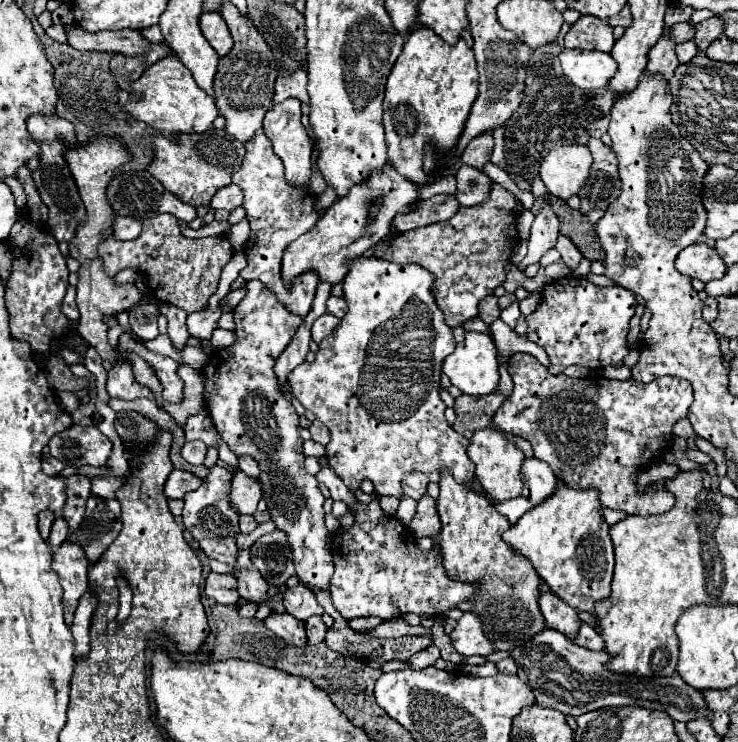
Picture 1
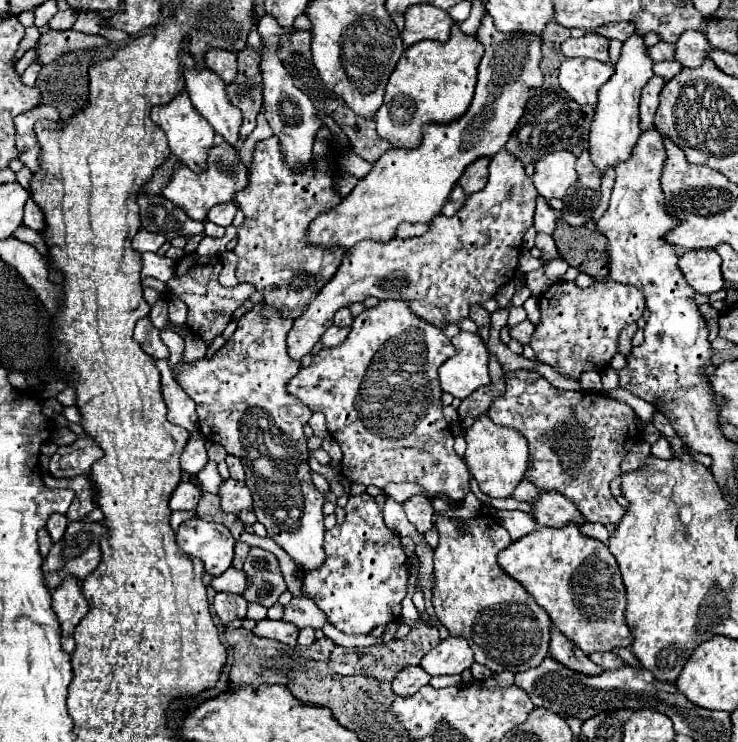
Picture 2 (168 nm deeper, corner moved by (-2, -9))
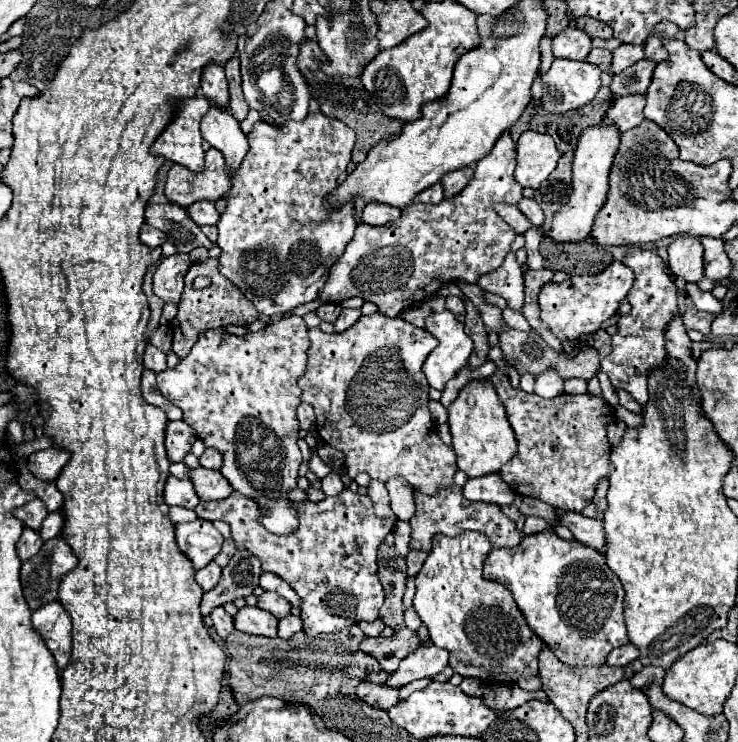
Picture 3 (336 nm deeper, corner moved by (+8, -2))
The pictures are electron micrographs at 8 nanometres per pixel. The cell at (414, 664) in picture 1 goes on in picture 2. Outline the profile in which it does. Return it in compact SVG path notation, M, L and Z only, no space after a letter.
M415 665L415 667L407 667L403 669L395 679L393 679L393 691L397 695L413 695L415 691L419 691L423 685L427 685L431 679L431 675L427 675L427 671L423 671L423 667Z

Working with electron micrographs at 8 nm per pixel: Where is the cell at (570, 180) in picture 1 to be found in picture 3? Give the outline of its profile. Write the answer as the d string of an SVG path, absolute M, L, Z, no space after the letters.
M523 132L517 142L517 168L515 180L523 188L539 188L555 170L561 152L549 134Z

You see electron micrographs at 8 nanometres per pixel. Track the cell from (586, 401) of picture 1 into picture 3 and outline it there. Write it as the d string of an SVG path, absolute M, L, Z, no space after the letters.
M501 372L491 382L507 410L519 446L515 458L501 466L501 478L519 496L537 498L555 510L581 512L593 500L599 480L613 472L609 464L611 444L605 432L607 424L615 418L613 408L603 398L589 394L561 394L545 400L537 394L515 390Z

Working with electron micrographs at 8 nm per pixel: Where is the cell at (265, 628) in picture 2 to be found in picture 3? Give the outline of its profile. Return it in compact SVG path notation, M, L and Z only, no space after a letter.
M245 606L233 616L235 628L255 636L277 636L277 618L255 606Z

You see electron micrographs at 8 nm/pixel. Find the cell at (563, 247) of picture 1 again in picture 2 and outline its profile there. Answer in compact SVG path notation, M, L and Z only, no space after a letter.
M537 233L537 237L535 237L535 245L541 249L541 259L543 259L543 261L561 259L561 255L559 255L559 249L555 247L555 241L553 241L553 237L551 237L551 235Z

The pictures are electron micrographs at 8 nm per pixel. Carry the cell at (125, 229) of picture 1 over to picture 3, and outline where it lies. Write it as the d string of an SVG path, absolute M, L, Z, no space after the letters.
M147 222L141 226L139 236L141 236L141 242L143 242L143 244L147 244L149 248L157 248L157 246L161 246L161 244L165 242L165 234L163 234L161 230L157 230L157 228L149 226Z

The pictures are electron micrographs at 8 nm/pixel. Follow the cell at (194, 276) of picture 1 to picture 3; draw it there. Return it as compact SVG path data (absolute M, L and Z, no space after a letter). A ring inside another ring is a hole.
M209 258L205 262L195 262L187 276L185 276L185 290L181 294L179 300L179 312L175 316L175 332L173 332L173 352L177 354L177 358L185 358L189 354L189 350L193 348L197 336L209 328L219 328L219 326L249 326L255 320L259 320L259 312L255 310L255 306L239 292L239 288L235 288L229 280L225 280L225 276L219 274L217 270L217 260ZM197 276L209 276L213 280L213 284L205 290L195 290L193 288L193 280Z

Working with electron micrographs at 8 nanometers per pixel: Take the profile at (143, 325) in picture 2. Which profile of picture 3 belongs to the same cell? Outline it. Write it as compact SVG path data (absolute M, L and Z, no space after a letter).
M147 346L145 358L143 358L143 366L145 366L147 370L153 370L155 374L163 372L163 370L167 368L167 364L165 364L165 354L163 354L161 350L153 348L153 346Z

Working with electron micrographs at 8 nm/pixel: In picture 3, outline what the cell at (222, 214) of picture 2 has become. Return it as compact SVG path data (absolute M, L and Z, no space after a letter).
M195 202L189 206L187 214L195 220L197 226L205 226L205 224L217 224L219 220L219 212L215 210L215 202Z

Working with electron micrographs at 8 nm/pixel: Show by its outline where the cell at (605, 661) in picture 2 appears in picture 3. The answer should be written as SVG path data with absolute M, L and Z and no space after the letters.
M627 644L627 646L621 646L621 648L615 648L609 656L607 656L607 664L611 666L627 666L629 662L637 660L639 658L639 652L633 644Z

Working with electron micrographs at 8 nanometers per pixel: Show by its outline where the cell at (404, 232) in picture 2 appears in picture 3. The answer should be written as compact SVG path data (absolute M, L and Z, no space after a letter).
M369 202L363 210L363 222L369 226L383 226L391 220L397 220L401 216L399 208L393 208L391 204L377 204Z

